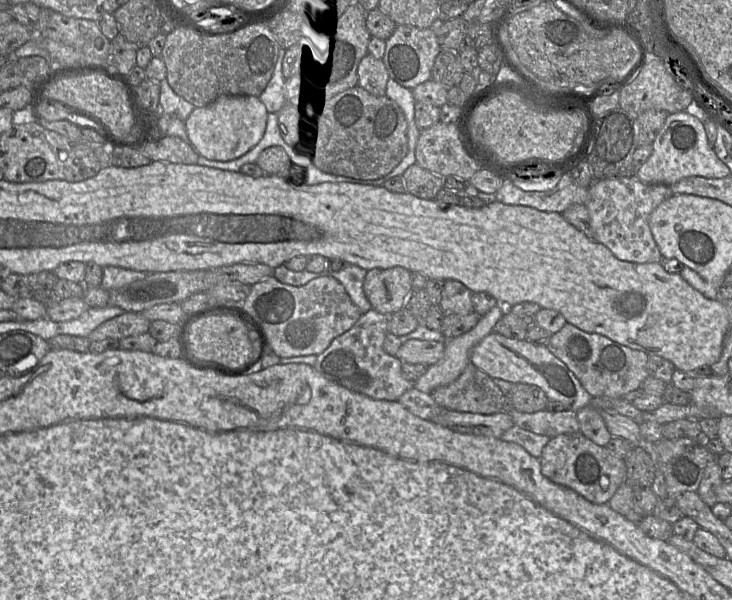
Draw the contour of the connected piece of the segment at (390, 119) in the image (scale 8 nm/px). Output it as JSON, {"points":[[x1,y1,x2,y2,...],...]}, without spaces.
{"points":[[355,86,306,106,315,127,310,154,328,173,376,180,390,173,408,152,405,115,399,105,386,95,374,96]]}

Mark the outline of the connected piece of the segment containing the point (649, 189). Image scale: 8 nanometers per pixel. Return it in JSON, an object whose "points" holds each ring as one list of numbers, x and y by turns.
{"points":[[636,176,595,179,588,188,587,200,584,203,590,216,592,239,608,247,620,260,635,263,661,262,663,256,653,238,649,216,661,202,672,195,670,185,645,184]]}

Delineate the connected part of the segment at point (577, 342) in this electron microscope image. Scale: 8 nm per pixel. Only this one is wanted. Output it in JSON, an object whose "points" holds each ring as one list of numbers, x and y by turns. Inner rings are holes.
{"points":[[568,322,551,336,547,347,565,363,592,397,621,398,641,387,649,376,649,355,646,352,617,343,601,334,585,332]]}

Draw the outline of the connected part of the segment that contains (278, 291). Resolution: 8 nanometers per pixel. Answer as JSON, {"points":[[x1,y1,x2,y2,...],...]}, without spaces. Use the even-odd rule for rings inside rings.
{"points":[[272,276,253,284,244,302,237,306,262,329,268,346,280,358,324,353,362,315,345,287,332,276,319,277,304,286,288,285]]}

